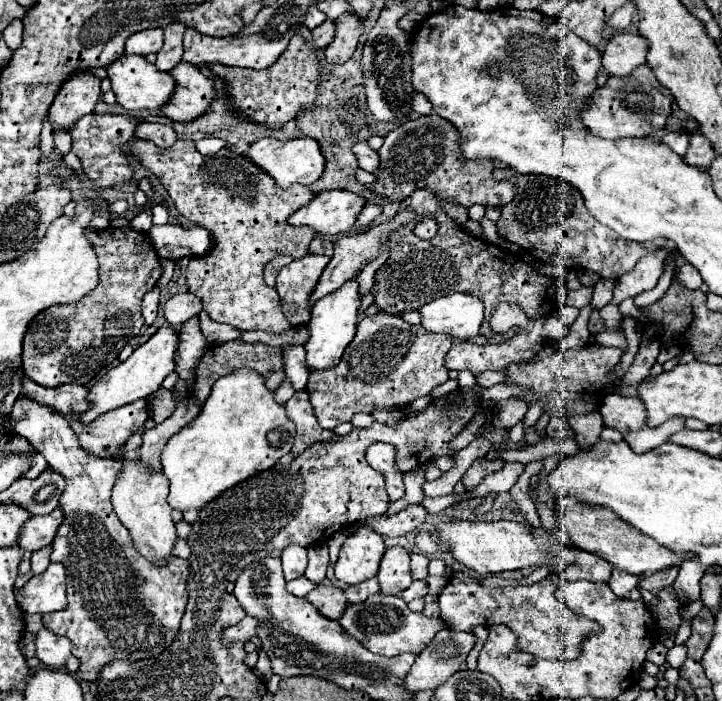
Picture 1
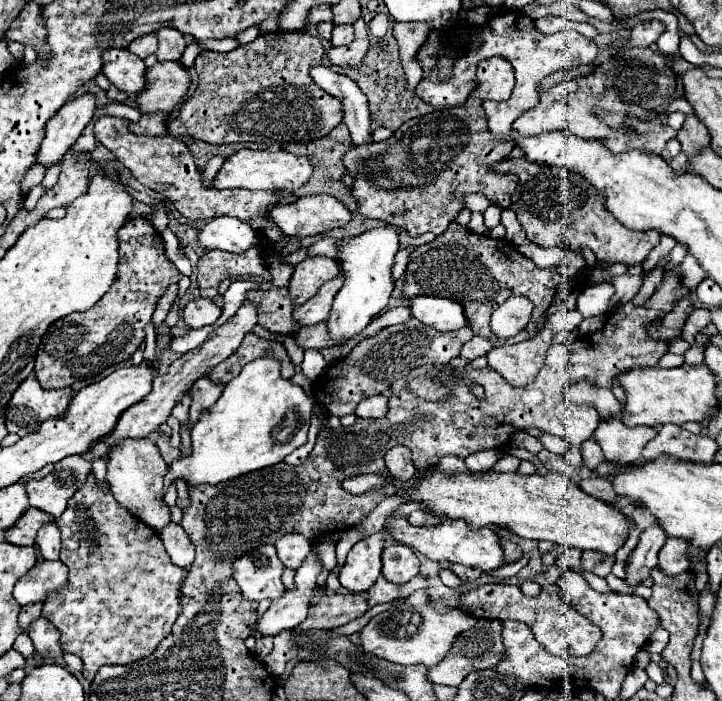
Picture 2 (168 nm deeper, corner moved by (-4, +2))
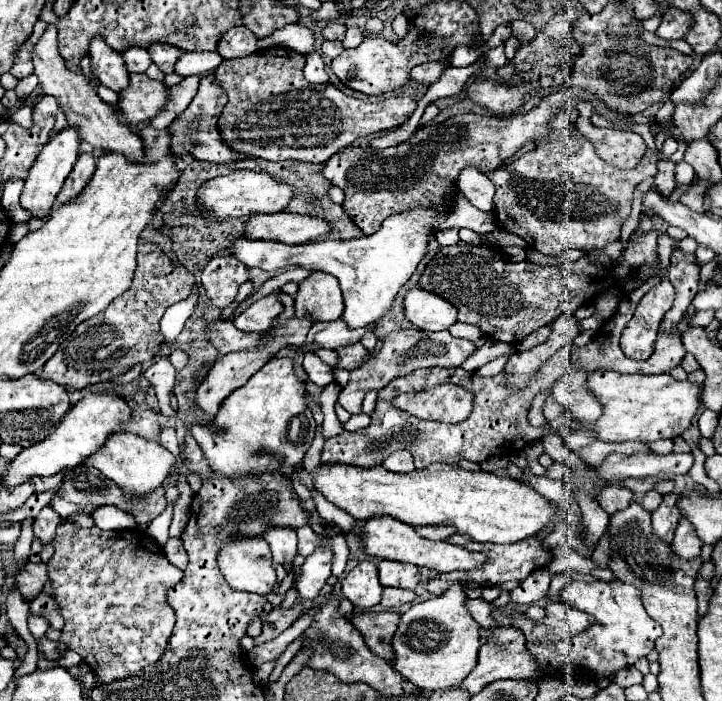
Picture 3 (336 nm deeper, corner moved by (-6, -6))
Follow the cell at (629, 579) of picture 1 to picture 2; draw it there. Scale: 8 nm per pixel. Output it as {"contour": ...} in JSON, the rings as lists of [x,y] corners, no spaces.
{"contour":[[[653,524],[645,532],[641,532],[639,544],[631,552],[629,562],[625,566],[623,582],[627,586],[637,586],[641,580],[651,576],[651,570],[657,564],[657,554],[661,550],[661,546],[665,544],[665,540],[667,540],[667,536],[663,534],[663,530],[657,524]]]}

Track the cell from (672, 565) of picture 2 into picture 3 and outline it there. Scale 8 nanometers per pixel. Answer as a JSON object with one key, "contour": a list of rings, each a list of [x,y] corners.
{"contour":[[[687,518],[679,522],[671,546],[673,546],[673,552],[683,560],[693,560],[699,556],[701,540],[697,538],[697,532],[693,530],[693,524]]]}

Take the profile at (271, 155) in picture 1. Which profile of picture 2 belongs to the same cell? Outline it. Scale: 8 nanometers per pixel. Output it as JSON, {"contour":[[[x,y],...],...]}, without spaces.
{"contour":[[[243,148],[229,156],[215,176],[215,188],[247,188],[247,190],[297,190],[311,178],[311,162],[287,150],[251,150]]]}

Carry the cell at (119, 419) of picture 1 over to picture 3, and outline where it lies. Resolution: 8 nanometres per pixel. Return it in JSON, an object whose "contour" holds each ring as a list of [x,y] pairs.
{"contour":[[[275,290],[269,296],[263,296],[261,300],[255,300],[241,316],[237,316],[237,326],[245,332],[257,332],[267,334],[273,326],[273,320],[281,314],[283,304],[279,300],[279,290]]]}

